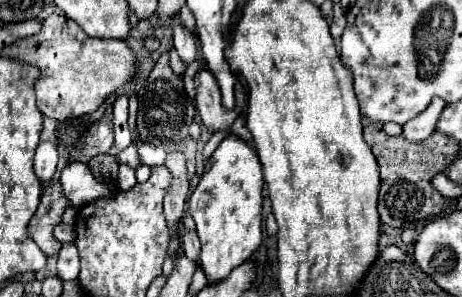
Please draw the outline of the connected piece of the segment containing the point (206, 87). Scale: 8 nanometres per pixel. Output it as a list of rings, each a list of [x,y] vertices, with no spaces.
[[[202,67],[196,75],[194,75],[194,85],[196,85],[196,109],[200,113],[202,123],[212,131],[224,131],[228,129],[234,119],[239,117],[244,110],[246,103],[246,93],[240,81],[237,82],[237,113],[228,113],[222,103],[220,103],[220,87],[218,81],[214,79],[214,75]]]

